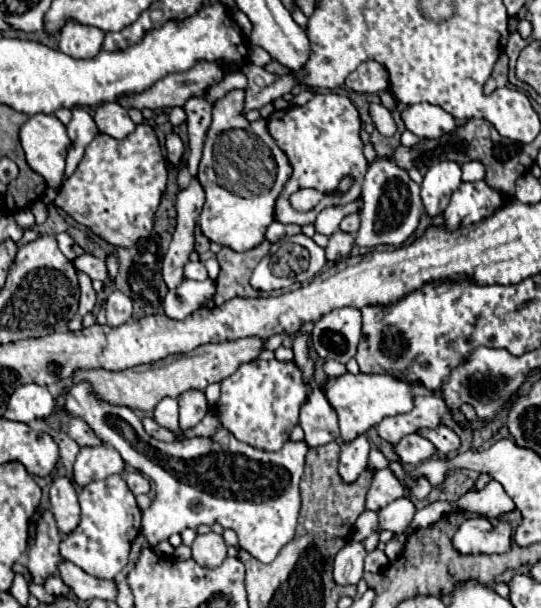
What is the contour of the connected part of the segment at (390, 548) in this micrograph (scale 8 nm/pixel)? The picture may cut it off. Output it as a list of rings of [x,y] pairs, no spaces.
[[[393,536],[393,538],[387,542],[387,546],[385,546],[385,554],[387,554],[387,558],[393,562],[393,560],[399,556],[399,552],[401,552],[403,546],[405,546],[405,544],[403,544],[397,536]]]

